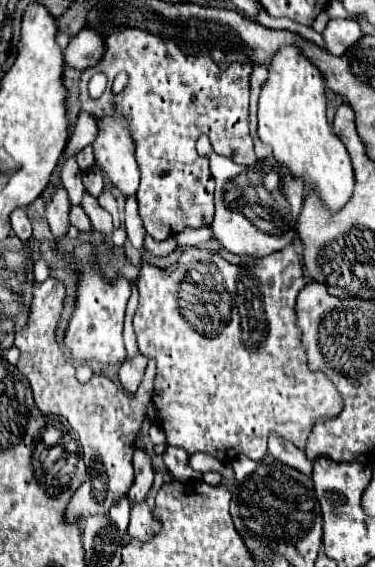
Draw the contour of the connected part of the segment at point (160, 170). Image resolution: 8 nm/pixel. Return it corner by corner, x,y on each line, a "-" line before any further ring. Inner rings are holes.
126,29
110,35
98,67
90,67
82,73
82,111
94,117
118,113
130,119
136,159
142,171
136,193
138,213
146,235
152,239
164,241
188,227
210,227
214,219
214,177
208,167
208,157
196,151
200,135
206,133
214,153
230,157
234,163
256,163
248,129
250,73
250,63
230,63
230,67
220,69
210,55
182,51
178,43
142,29
-
98,71
108,77
108,85
98,99
92,99
88,81
-
118,71
128,73
128,85
120,95
112,95
110,87

